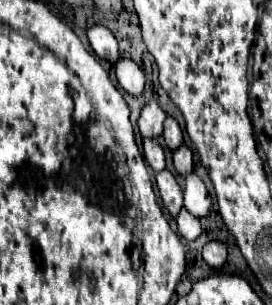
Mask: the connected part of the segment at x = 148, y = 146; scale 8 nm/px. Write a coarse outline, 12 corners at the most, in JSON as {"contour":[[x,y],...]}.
{"contour":[[144,140],[144,156],[154,172],[164,170],[164,150],[158,140]]}

